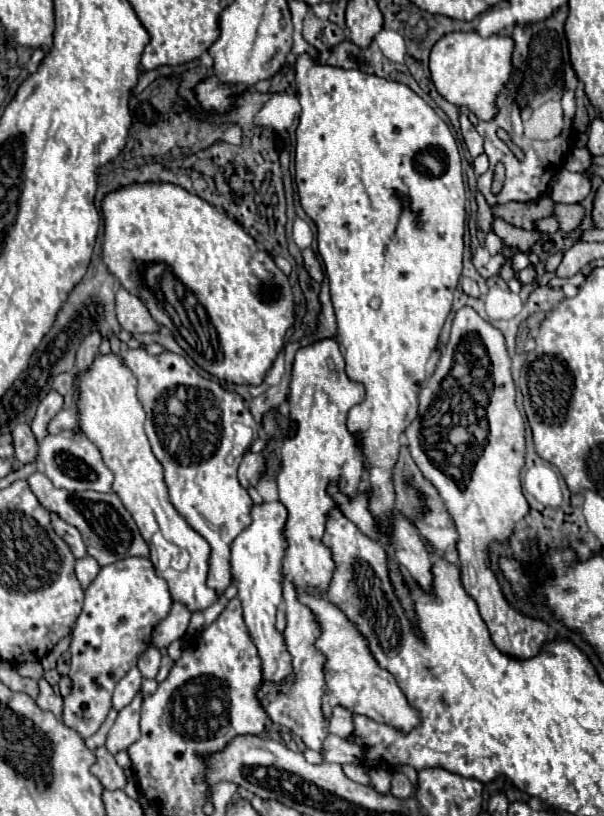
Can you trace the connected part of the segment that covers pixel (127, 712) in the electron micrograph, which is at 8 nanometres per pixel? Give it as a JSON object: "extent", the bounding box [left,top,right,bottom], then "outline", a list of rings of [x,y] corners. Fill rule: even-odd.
{"extent":[107,693,143,753],"outline":[[[141,693],[119,711],[119,717],[115,721],[115,725],[111,727],[109,735],[107,735],[107,751],[109,753],[117,753],[117,751],[125,751],[129,745],[133,745],[141,733],[139,733],[139,713],[141,713],[141,703],[143,697]]]}

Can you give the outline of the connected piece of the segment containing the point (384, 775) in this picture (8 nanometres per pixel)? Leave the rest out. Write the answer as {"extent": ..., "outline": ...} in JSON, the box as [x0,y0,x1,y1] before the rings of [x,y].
{"extent":[369,769,391,793],"outline":[[[373,769],[373,771],[369,771],[369,775],[371,775],[373,787],[375,787],[379,793],[389,793],[389,789],[391,789],[391,771]]]}

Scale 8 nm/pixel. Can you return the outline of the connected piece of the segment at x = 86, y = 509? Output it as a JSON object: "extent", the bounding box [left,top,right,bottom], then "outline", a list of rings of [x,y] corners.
{"extent":[27,471,149,567],"outline":[[[35,471],[27,481],[31,491],[37,495],[37,499],[47,511],[59,513],[69,525],[81,531],[83,541],[87,545],[87,553],[95,557],[101,567],[121,561],[125,557],[149,557],[149,545],[141,537],[129,511],[123,507],[121,499],[113,491],[111,493],[97,493],[97,491],[71,493],[65,489],[55,489],[45,477],[45,473],[41,471]]]}

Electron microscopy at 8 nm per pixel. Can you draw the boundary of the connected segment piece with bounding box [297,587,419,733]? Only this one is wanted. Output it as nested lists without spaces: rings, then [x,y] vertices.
[[[297,587],[297,599],[309,607],[321,627],[321,635],[317,637],[315,647],[323,653],[325,663],[325,683],[327,691],[337,697],[337,701],[347,707],[349,711],[355,711],[359,715],[367,715],[373,721],[389,723],[401,731],[411,731],[419,725],[417,711],[407,703],[407,697],[397,687],[393,675],[377,665],[373,655],[367,649],[365,637],[355,629],[355,625],[327,599],[321,599],[319,593],[307,593]]]

